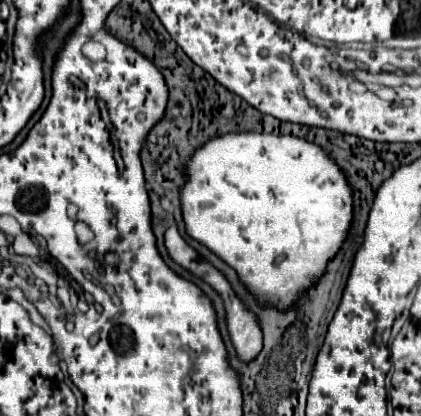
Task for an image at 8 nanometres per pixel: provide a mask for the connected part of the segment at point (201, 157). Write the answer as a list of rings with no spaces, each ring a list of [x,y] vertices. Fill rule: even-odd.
[[[258,132],[224,134],[192,156],[188,172],[192,176],[188,176],[182,192],[182,214],[188,234],[228,262],[248,290],[276,308],[294,304],[296,294],[308,290],[314,278],[324,274],[328,260],[334,258],[346,238],[352,220],[352,190],[336,162],[312,142]]]

